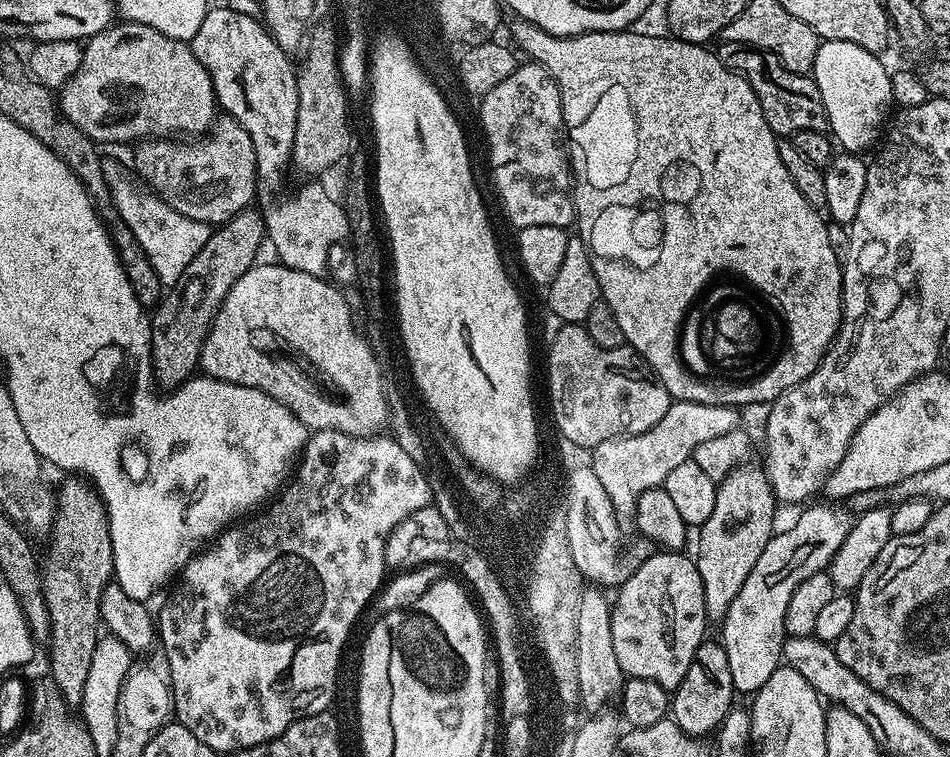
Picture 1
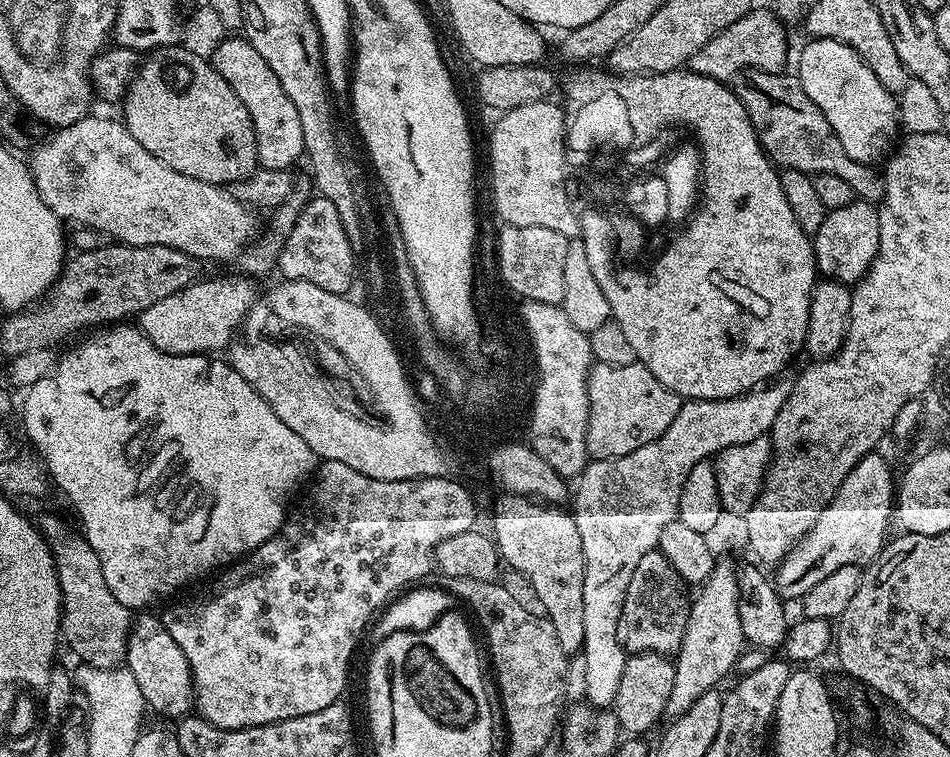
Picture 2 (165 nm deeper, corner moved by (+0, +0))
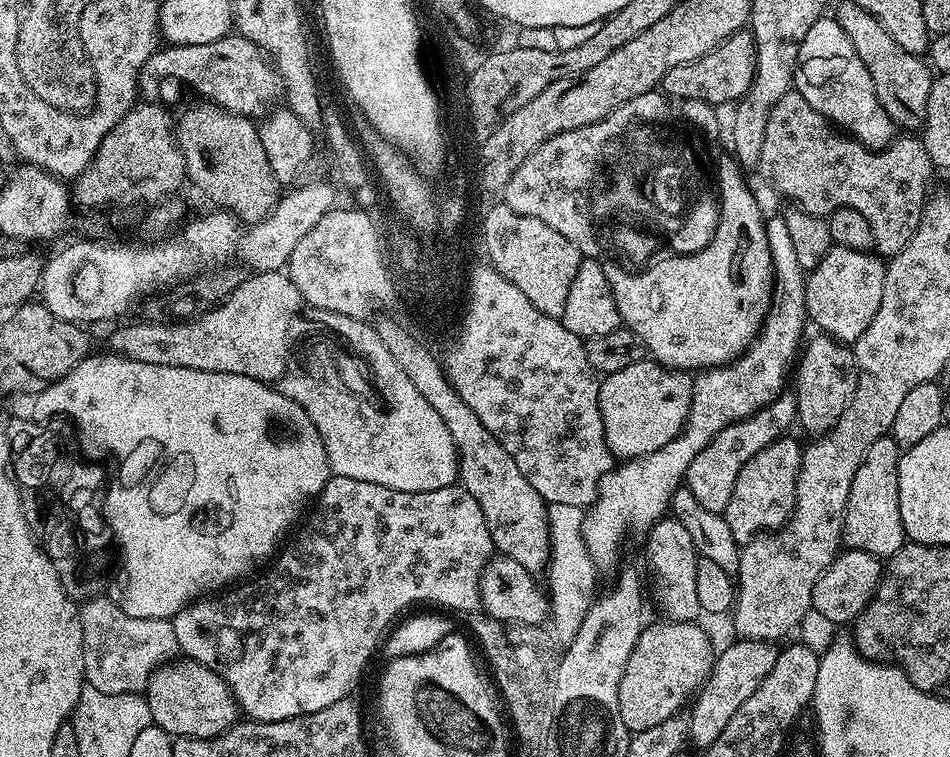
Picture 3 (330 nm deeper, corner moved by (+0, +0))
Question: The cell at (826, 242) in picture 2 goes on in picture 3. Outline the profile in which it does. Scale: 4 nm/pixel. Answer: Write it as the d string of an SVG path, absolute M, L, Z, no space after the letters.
M832 247L826 258L807 273L804 282L807 319L811 323L813 320L823 335L847 346L855 345L874 314L878 314L878 306L882 306L885 267L885 261L872 252Z

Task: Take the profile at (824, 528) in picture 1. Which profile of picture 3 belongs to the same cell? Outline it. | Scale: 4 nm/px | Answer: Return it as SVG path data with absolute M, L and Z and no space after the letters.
M891 435L878 438L878 442L866 450L864 460L858 466L858 474L854 474L854 486L850 486L850 498L846 502L842 541L845 549L864 550L866 554L887 558L904 547L906 537L898 506L898 466L901 455L902 451Z

